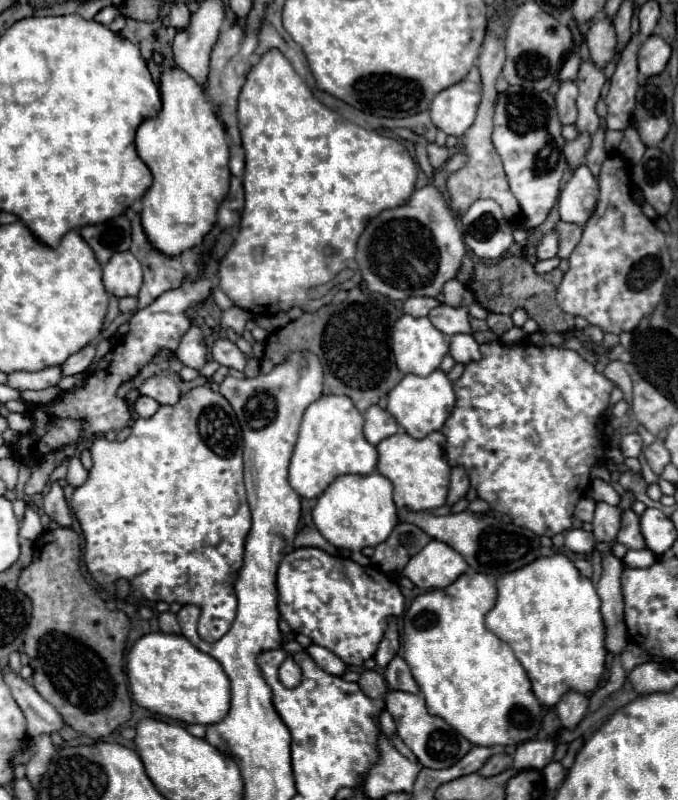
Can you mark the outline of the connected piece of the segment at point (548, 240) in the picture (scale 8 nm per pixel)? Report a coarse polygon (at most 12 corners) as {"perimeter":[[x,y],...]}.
{"perimeter":[[553,229],[543,235],[537,257],[555,257],[559,249],[559,233]]}

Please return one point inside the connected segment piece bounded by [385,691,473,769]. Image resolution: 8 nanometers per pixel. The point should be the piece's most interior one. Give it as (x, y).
(437, 745)

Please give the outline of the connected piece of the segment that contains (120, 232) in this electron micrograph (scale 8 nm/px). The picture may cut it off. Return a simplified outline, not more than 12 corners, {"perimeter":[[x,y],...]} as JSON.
{"perimeter":[[125,215],[81,227],[79,235],[105,265],[129,249],[131,223]]}

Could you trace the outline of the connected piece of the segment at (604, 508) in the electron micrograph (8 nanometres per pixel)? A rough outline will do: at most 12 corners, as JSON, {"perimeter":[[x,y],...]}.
{"perimeter":[[597,503],[593,535],[613,543],[621,529],[621,509]]}

